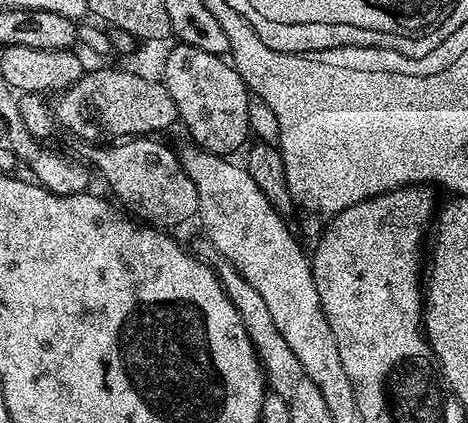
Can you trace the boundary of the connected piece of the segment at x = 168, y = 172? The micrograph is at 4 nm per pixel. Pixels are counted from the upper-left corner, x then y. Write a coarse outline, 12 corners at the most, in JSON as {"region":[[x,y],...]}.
{"region":[[150,136],[108,150],[102,176],[141,221],[197,215],[179,155]]}

